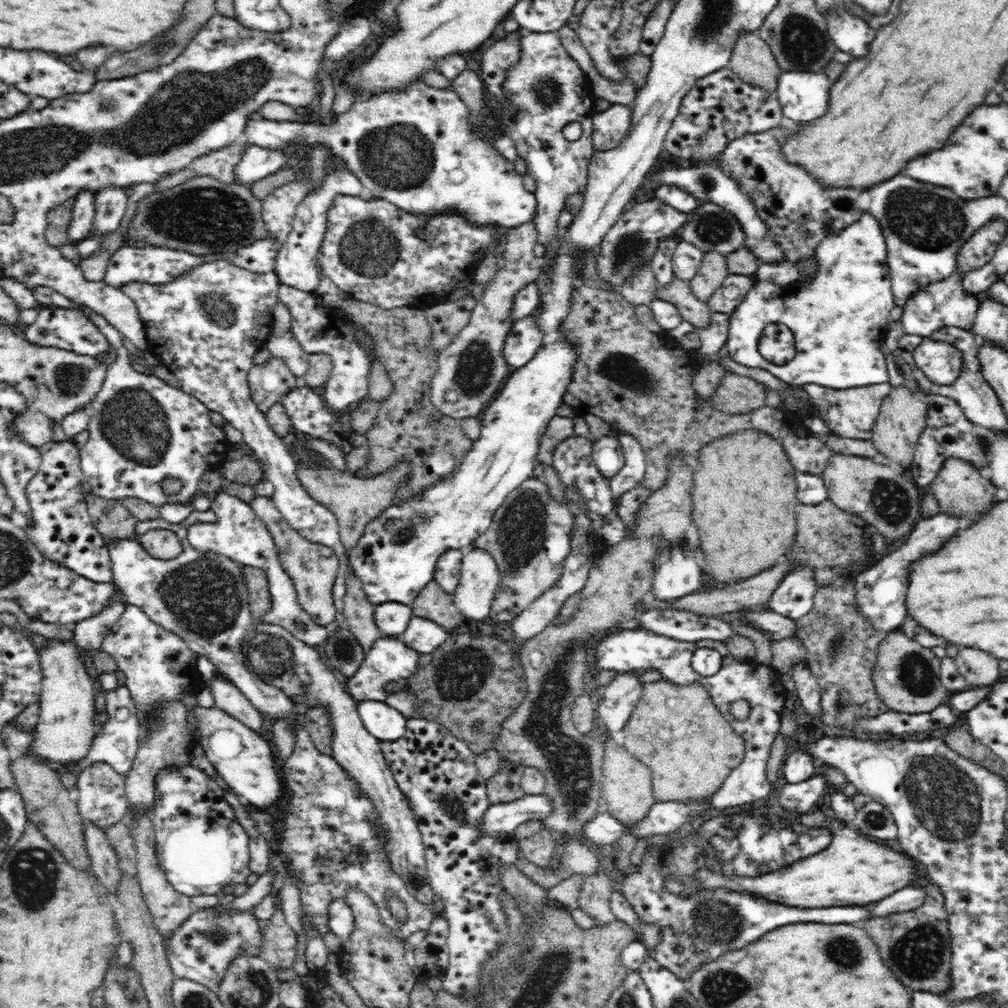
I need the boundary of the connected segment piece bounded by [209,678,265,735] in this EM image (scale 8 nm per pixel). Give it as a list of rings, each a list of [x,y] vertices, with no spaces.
[[[214,678],[209,682],[215,706],[227,712],[228,715],[235,716],[236,719],[240,720],[240,723],[246,724],[258,735],[262,735],[264,732],[264,715],[256,709],[250,699],[229,680]]]

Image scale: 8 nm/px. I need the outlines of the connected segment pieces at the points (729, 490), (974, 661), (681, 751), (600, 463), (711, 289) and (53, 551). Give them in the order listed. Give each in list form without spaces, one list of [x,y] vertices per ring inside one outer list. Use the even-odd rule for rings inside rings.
[[[737,431],[736,434],[714,439],[701,448],[691,470],[691,522],[698,528],[696,546],[712,580],[738,583],[738,580],[760,574],[779,563],[789,552],[796,540],[796,508],[800,504],[796,496],[796,472],[782,443],[766,431]]]
[[[958,650],[953,657],[969,688],[984,686],[997,680],[1002,671],[996,657],[982,650]]]
[[[662,680],[644,683],[640,701],[621,732],[624,733],[623,748],[652,768],[653,795],[656,802],[706,802],[745,756],[745,741],[719,712],[706,687],[700,682],[684,686],[675,686],[675,683]]]
[[[615,434],[603,436],[593,442],[592,458],[604,478],[616,476],[624,466],[625,458],[620,439]]]
[[[708,252],[703,257],[701,270],[688,281],[690,291],[698,301],[708,304],[729,274],[727,258],[718,252]]]
[[[51,440],[42,445],[40,451],[41,465],[26,486],[32,510],[32,515],[28,516],[28,525],[24,528],[27,537],[48,560],[64,564],[94,582],[113,582],[108,541],[93,525],[87,512],[86,491],[80,487],[84,478],[80,470],[78,447],[68,440]]]

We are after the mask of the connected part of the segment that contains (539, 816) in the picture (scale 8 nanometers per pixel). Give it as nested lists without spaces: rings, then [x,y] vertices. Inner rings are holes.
[[[544,792],[527,794],[514,802],[491,804],[481,816],[479,832],[484,837],[502,837],[529,820],[544,820],[551,813],[551,802]]]

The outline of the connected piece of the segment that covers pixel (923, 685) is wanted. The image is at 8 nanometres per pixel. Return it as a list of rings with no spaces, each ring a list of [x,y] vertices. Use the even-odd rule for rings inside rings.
[[[892,631],[877,647],[877,663],[872,680],[878,696],[896,713],[922,714],[946,705],[950,694],[940,678],[940,663],[941,659],[936,658],[932,650],[920,646],[902,631]]]

